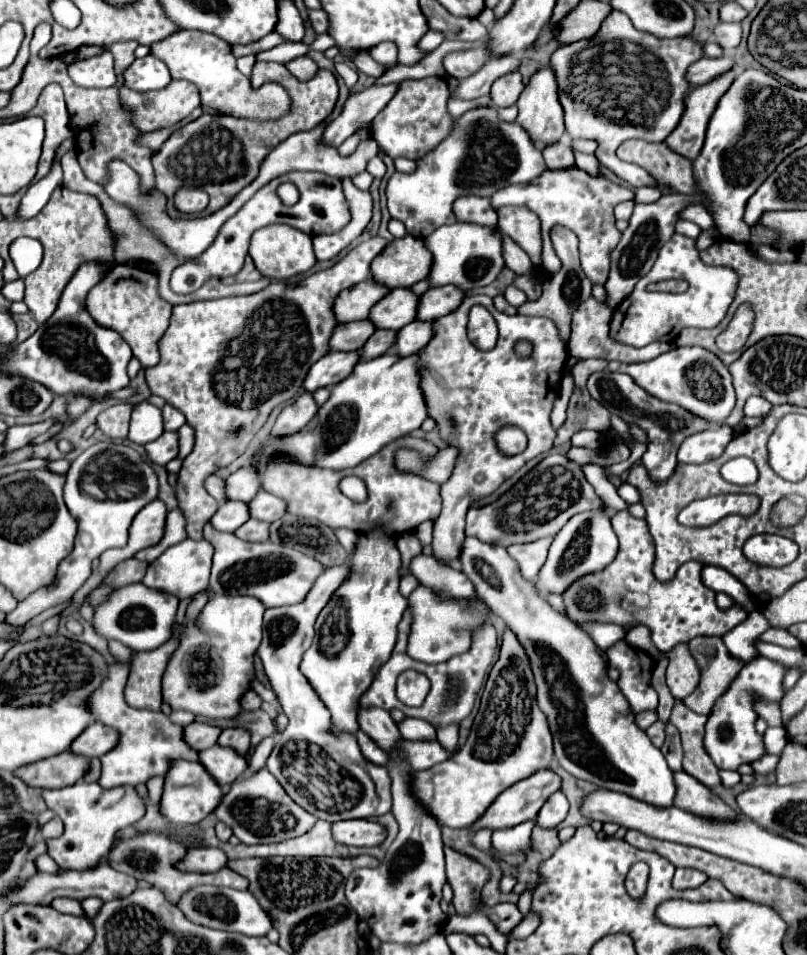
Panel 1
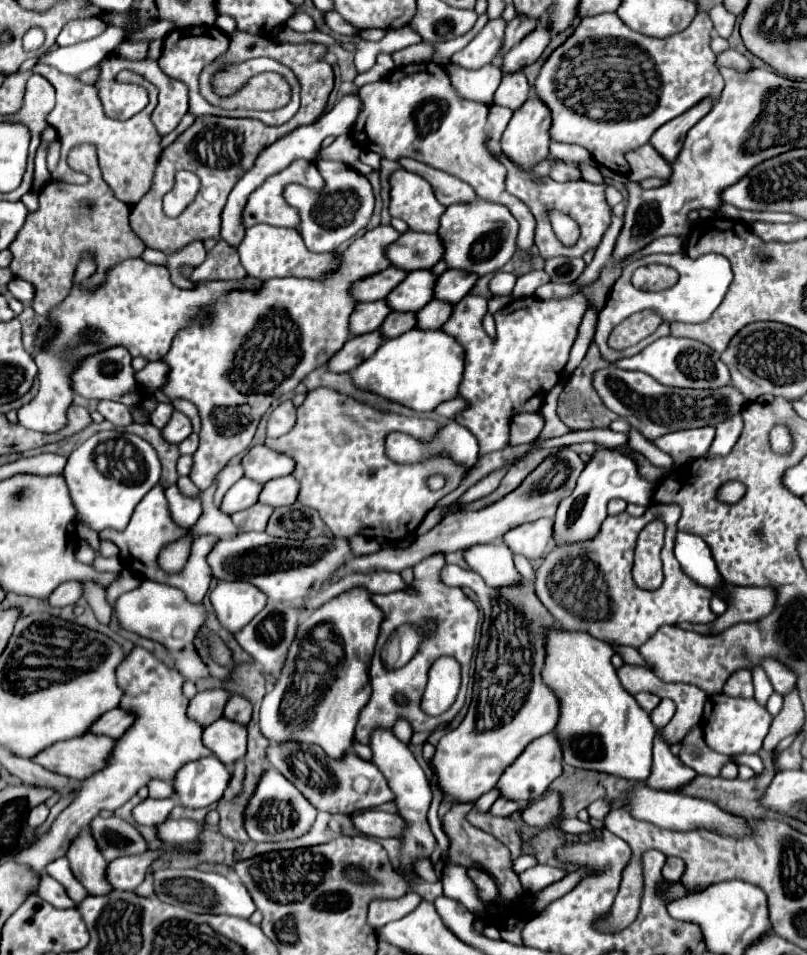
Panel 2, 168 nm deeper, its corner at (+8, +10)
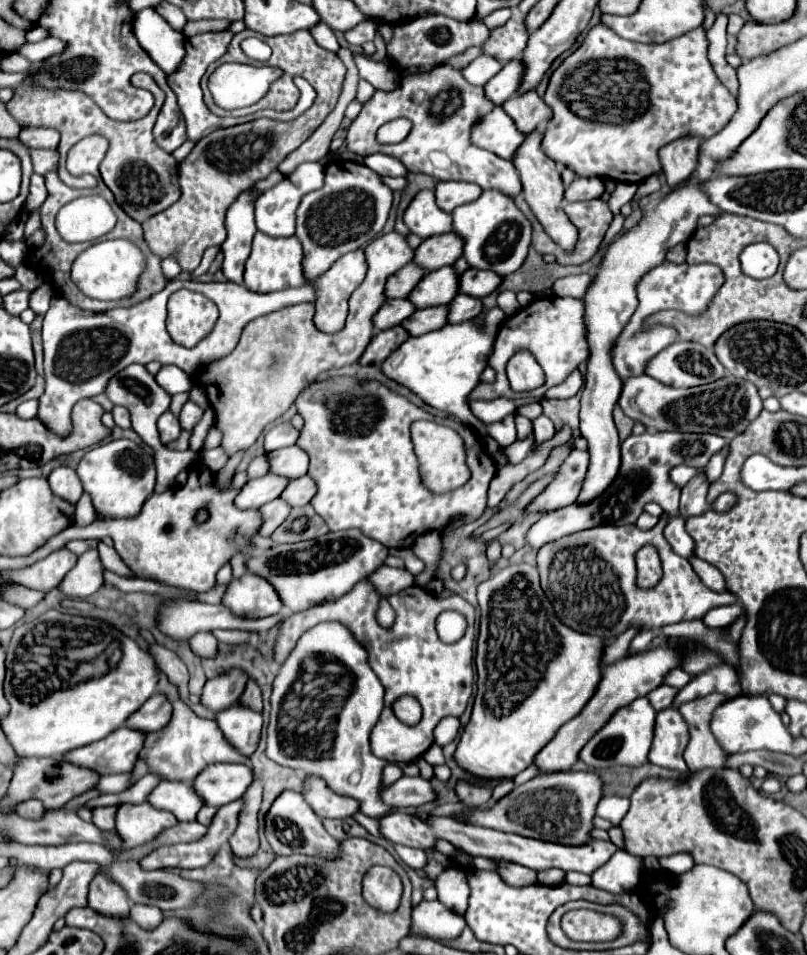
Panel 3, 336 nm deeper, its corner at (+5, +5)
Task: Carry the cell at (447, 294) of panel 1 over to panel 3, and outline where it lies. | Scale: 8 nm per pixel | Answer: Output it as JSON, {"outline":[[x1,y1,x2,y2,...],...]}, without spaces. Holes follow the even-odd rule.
{"outline":[[467,269,461,275,461,293,467,293,471,297,487,297,489,293,493,293,499,285,501,285,503,277,497,277,497,273,489,273,481,271,481,269]]}

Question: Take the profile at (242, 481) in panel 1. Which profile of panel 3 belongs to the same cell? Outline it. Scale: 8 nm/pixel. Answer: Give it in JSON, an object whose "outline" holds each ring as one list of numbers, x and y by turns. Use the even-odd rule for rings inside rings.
{"outline":[[297,445,277,449,273,453,267,453,267,457,271,463,271,473,277,473,287,479,297,479,297,477,305,475,307,467,309,467,307,453]]}

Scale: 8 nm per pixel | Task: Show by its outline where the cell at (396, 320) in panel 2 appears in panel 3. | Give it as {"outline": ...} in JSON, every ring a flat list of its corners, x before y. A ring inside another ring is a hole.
{"outline":[[447,305,417,309,407,321,403,321,403,325,411,335,423,335,423,333,437,331,437,329,445,327,447,325,447,313,449,313]]}

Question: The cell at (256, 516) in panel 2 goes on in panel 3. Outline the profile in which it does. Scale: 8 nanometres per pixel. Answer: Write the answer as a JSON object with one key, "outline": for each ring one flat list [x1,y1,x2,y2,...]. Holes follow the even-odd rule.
{"outline":[[277,497,275,501,269,501,261,507,261,513,263,513,263,527,261,527,261,535,269,537,283,521,285,517,289,517,291,513,291,507,287,501,283,501,281,497]]}

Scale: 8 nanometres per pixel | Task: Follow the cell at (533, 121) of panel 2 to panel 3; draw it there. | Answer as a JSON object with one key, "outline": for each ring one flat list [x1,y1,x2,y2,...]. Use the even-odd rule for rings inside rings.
{"outline":[[533,131,525,137,525,143,519,147,517,157,513,159,513,165,517,167,519,175,521,175,521,183,523,183,523,195,527,205,531,207,533,215,537,217,537,221,541,223,541,227,545,229,545,233,561,247,561,249,569,249,575,245,577,241,577,229,575,225,569,221,567,213,563,211,563,181,559,175,559,167,555,165,555,161,551,161,549,157,545,157,543,149,541,149,541,131]]}

